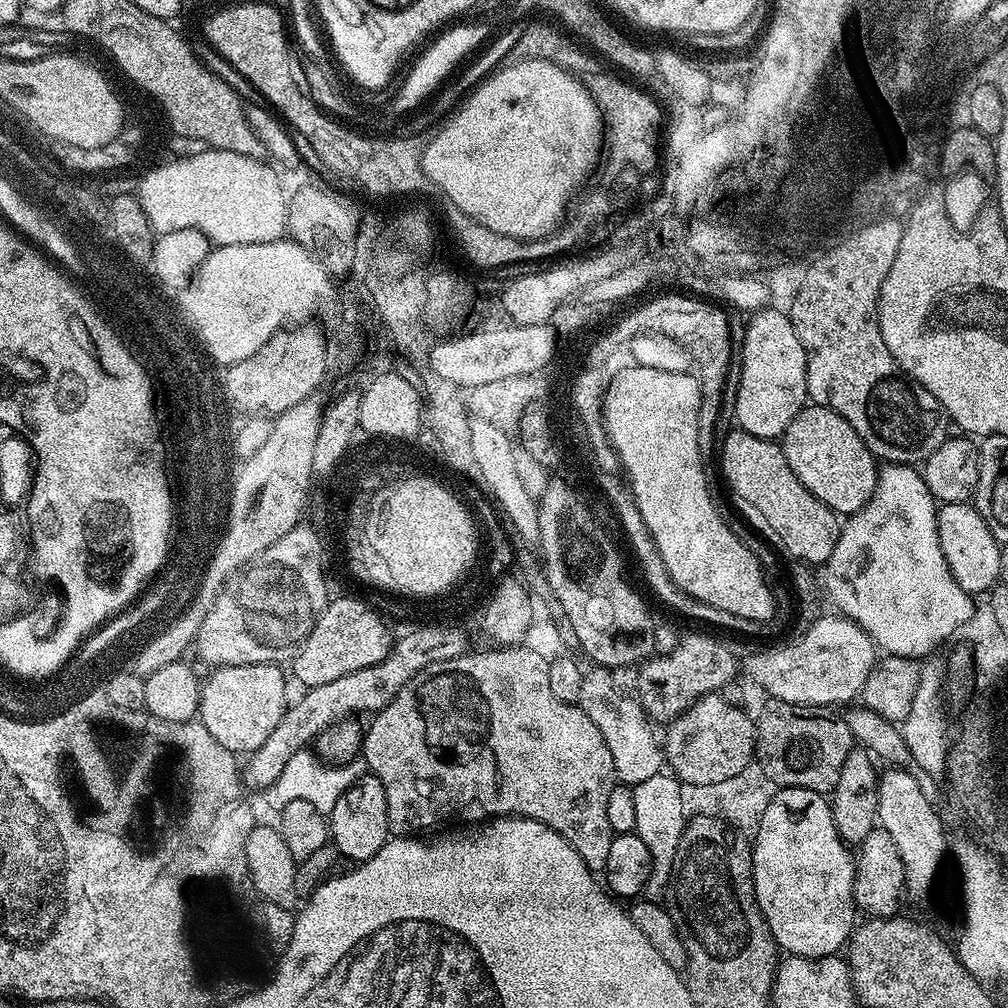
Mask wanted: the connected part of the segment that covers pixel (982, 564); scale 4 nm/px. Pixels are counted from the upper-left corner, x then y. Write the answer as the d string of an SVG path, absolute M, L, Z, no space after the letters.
M971 503L940 504L936 521L938 522L938 542L942 546L942 554L946 554L946 562L952 571L954 582L962 586L970 594L987 593L997 587L1000 579L1000 541L994 538L990 526L982 518L982 514Z

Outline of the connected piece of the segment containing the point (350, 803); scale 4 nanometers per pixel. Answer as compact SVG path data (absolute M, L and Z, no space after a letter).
M363 775L353 779L352 785L341 794L338 802L334 802L334 810L326 816L331 843L341 855L353 862L374 858L374 854L378 854L390 838L386 790L382 790L382 782L378 782L376 776Z

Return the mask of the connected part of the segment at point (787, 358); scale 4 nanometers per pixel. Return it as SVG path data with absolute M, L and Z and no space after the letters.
M768 306L763 310L753 311L750 318L752 321L748 324L748 329L744 332L744 353L740 356L740 385L736 388L736 420L743 431L754 434L763 440L776 440L783 437L786 426L790 426L790 422L794 422L794 418L806 407L808 400L808 387L806 386L806 354L802 350L802 342L798 342L798 334L794 330L791 319L787 315L784 316L780 312L775 312L774 307Z

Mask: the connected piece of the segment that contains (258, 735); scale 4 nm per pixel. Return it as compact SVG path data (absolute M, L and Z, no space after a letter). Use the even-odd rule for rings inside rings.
M246 664L244 666L217 667L211 676L203 681L200 689L200 710L198 713L199 723L210 730L214 742L218 746L226 746L233 754L251 754L270 738L274 726L282 722L282 714L288 708L290 695L288 696L288 684L284 681L285 669L278 664Z

